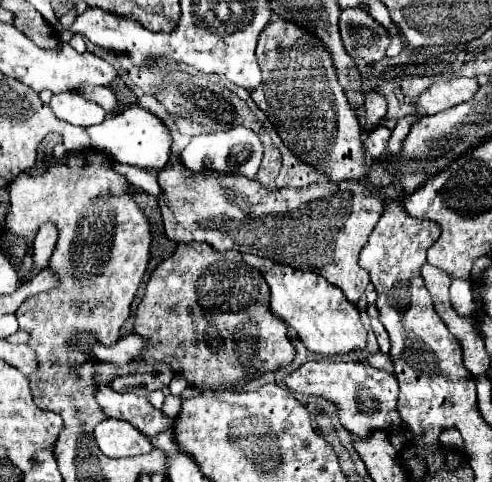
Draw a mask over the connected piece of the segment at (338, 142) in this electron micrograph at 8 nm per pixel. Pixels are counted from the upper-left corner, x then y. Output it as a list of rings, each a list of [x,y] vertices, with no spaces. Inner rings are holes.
[[[273,16],[271,22],[265,26],[265,30],[259,36],[259,44],[255,50],[257,64],[263,72],[261,86],[253,88],[249,94],[255,100],[255,104],[269,116],[271,124],[277,128],[283,142],[305,162],[315,164],[317,168],[323,168],[329,180],[361,180],[367,176],[369,164],[363,158],[363,144],[361,144],[361,130],[357,122],[357,112],[351,108],[343,86],[339,84],[339,78],[333,68],[331,52],[327,46],[309,30],[297,26],[295,22],[289,22],[281,16]]]

